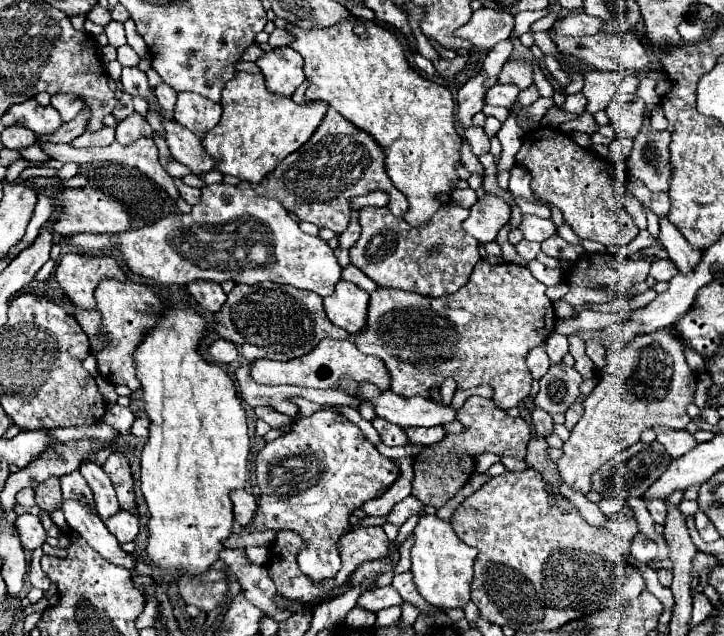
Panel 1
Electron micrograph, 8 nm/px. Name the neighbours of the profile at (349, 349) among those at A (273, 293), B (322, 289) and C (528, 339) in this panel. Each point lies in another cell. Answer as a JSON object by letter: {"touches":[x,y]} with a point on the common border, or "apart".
{"A":{"touches":[304,354]},"B":"apart","C":{"touches":[378,357]}}

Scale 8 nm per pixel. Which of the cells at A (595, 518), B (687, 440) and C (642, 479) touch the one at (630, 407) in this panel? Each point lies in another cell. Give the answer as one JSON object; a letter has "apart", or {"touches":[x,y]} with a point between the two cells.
{"A":{"touches":[573,487]},"B":{"touches":[667,426]},"C":{"touches":[608,460]}}

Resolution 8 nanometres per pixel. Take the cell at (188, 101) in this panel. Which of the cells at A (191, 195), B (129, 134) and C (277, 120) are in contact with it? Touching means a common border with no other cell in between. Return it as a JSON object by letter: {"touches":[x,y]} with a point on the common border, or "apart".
{"A":"apart","B":"apart","C":{"touches":[218,122]}}

